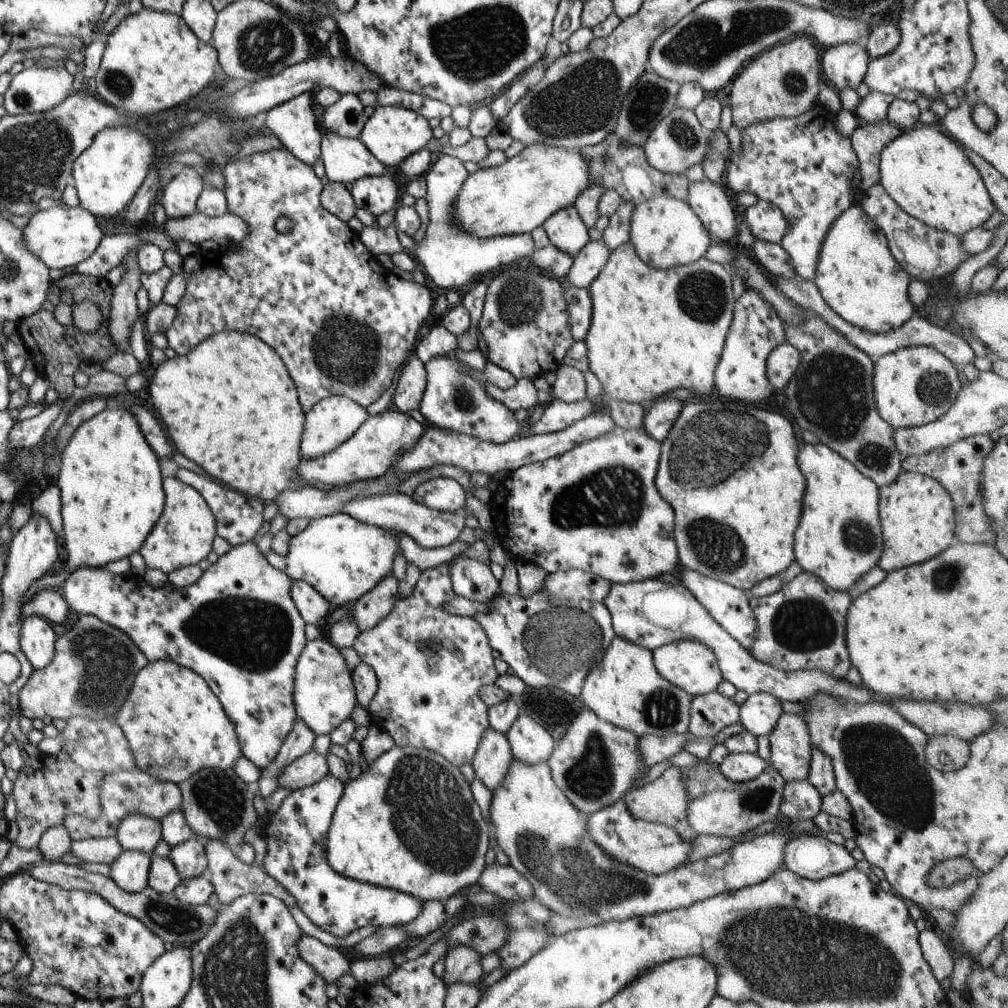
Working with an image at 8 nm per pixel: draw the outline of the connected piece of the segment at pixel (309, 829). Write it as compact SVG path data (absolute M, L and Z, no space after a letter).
M331 773L321 780L289 792L275 812L266 813L265 824L258 834L265 842L265 853L262 860L264 871L281 885L295 904L309 920L333 936L345 936L361 926L393 927L413 920L420 911L422 903L411 895L385 887L362 883L355 879L337 874L330 868L325 856L327 831L337 801L340 799L344 784Z

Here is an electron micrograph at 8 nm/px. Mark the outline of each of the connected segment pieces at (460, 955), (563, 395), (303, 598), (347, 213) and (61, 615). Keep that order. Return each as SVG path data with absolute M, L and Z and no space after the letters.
M462 944L450 946L442 958L444 972L441 980L445 987L452 982L477 982L484 974L481 971L480 957L480 954L471 947Z
M561 364L555 371L555 379L549 389L550 399L561 399L572 403L585 397L583 373L574 367Z
M291 581L290 597L306 625L321 626L331 610L335 608L303 581Z
M324 181L319 195L319 202L327 212L334 214L344 223L353 217L354 202L344 184Z
M46 588L32 594L23 608L25 615L33 614L44 618L47 622L61 624L67 616L68 604L58 589Z

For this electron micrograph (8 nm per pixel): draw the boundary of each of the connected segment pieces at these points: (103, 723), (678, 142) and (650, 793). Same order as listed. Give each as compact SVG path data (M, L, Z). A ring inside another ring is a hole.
M73 717L65 721L65 727L59 734L63 738L63 750L77 765L88 771L103 771L105 774L115 771L128 771L135 768L134 758L127 739L115 721L105 719L100 721Z
M673 107L664 119L661 119L647 135L642 149L646 161L651 167L663 173L681 175L690 166L701 162L708 145L709 135L699 124L694 109Z
M671 766L665 769L659 777L636 789L629 789L622 800L629 809L631 816L647 821L648 823L659 823L671 827L677 832L682 841L691 843L697 836L696 832L688 825L686 808L688 805L688 794L682 779L681 769Z

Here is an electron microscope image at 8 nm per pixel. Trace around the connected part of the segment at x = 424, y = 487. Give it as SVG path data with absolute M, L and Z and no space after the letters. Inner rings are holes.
M434 477L415 487L411 496L417 504L428 509L455 513L465 504L465 492L453 479Z

